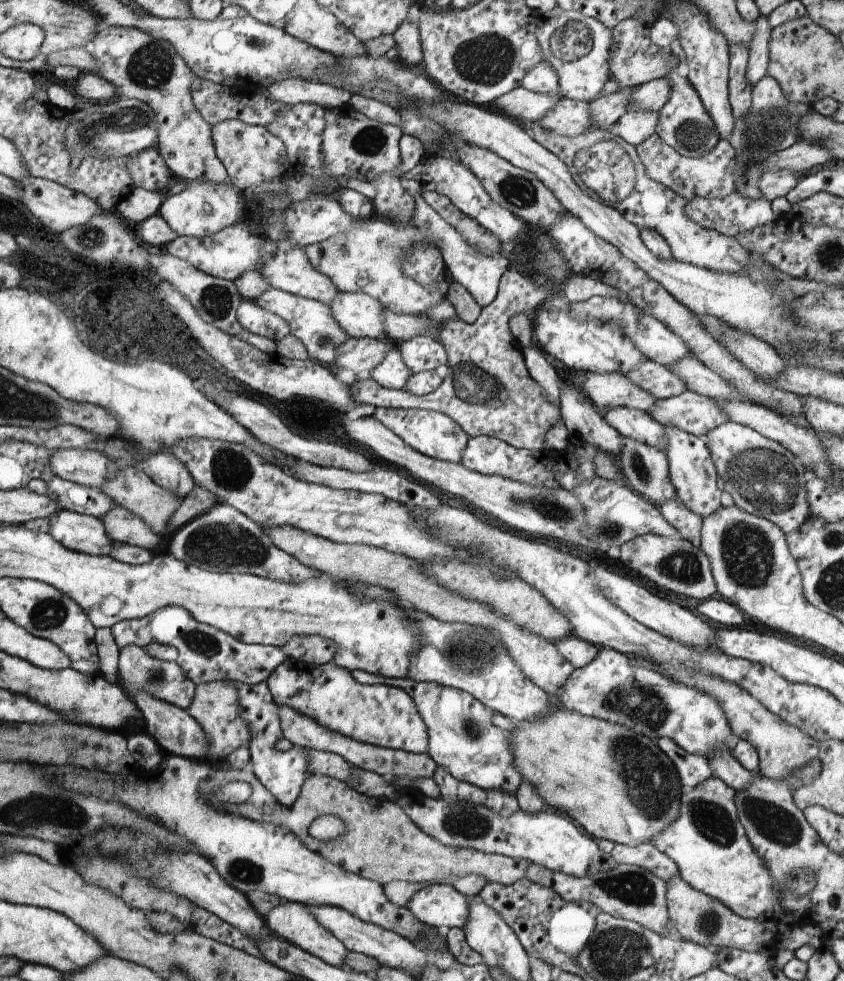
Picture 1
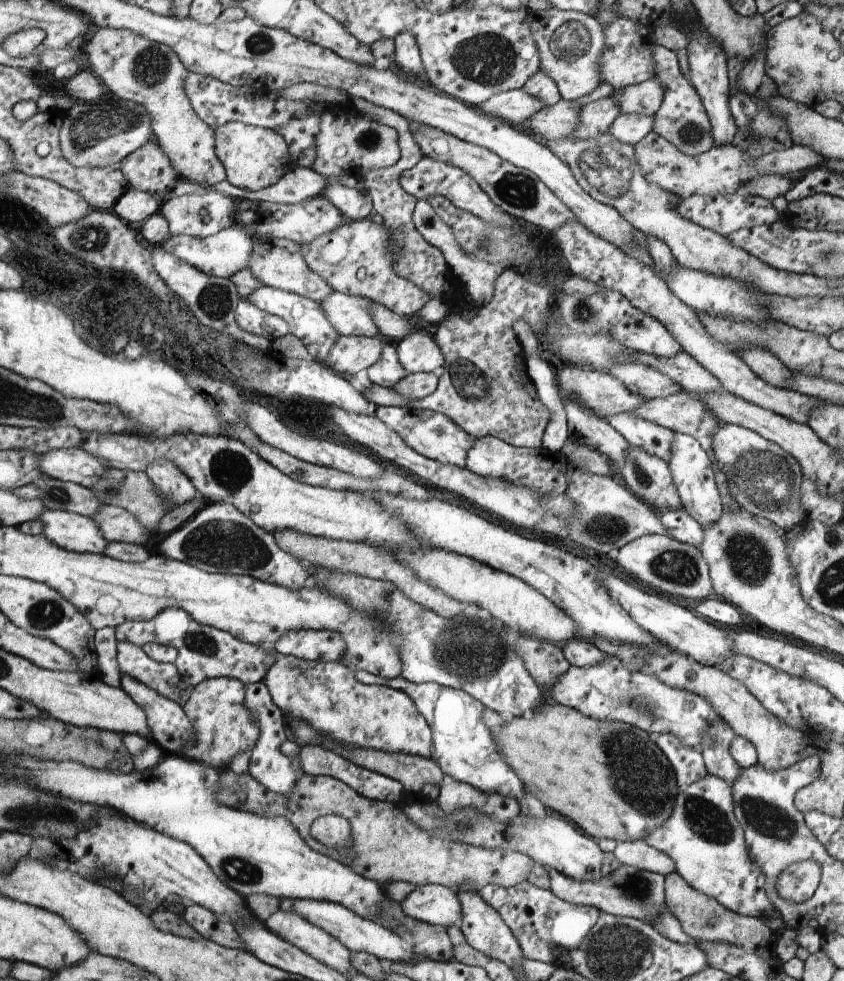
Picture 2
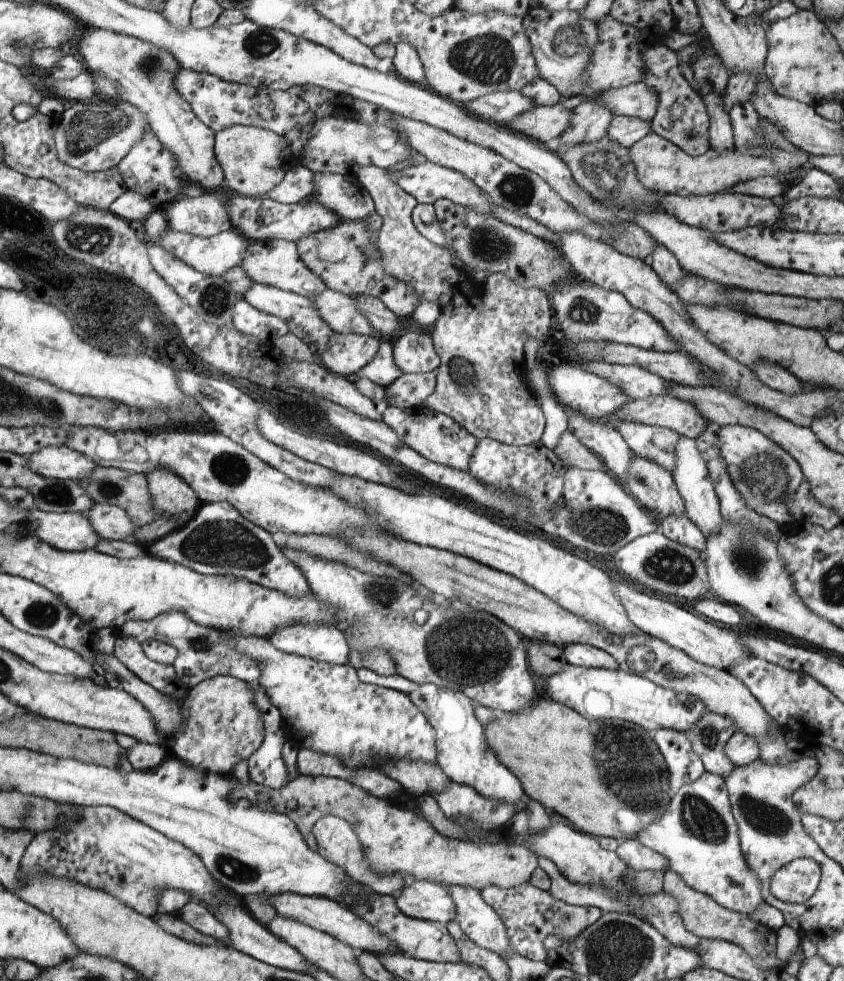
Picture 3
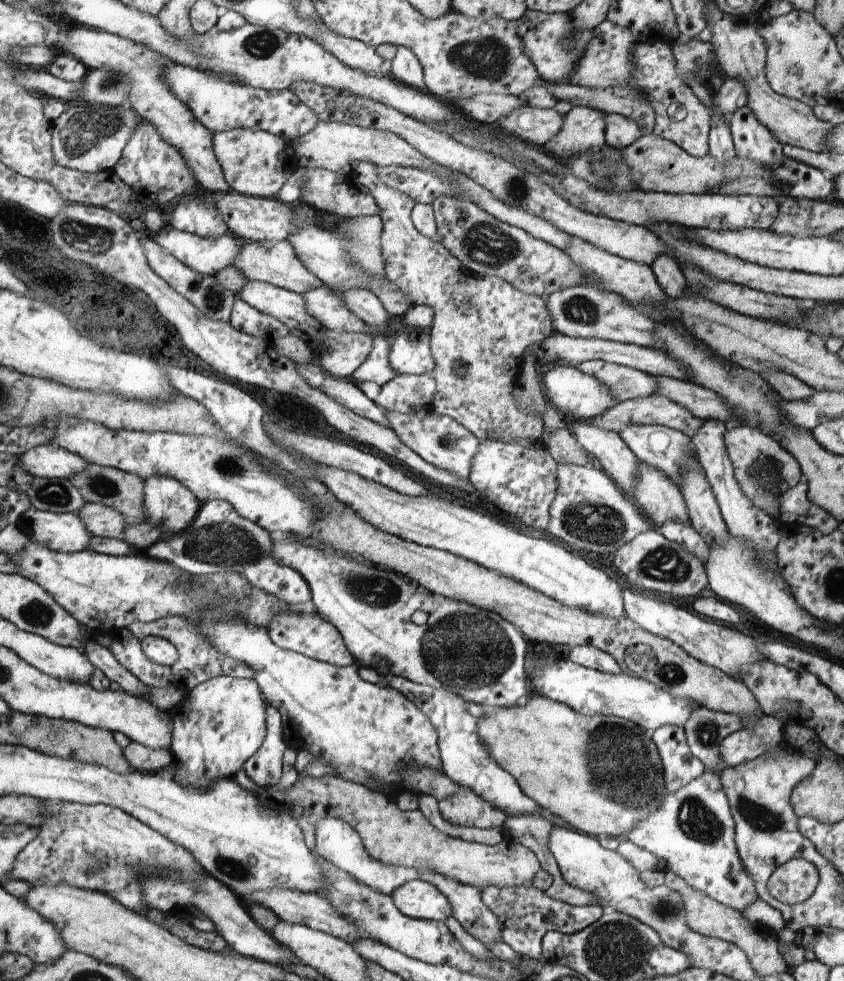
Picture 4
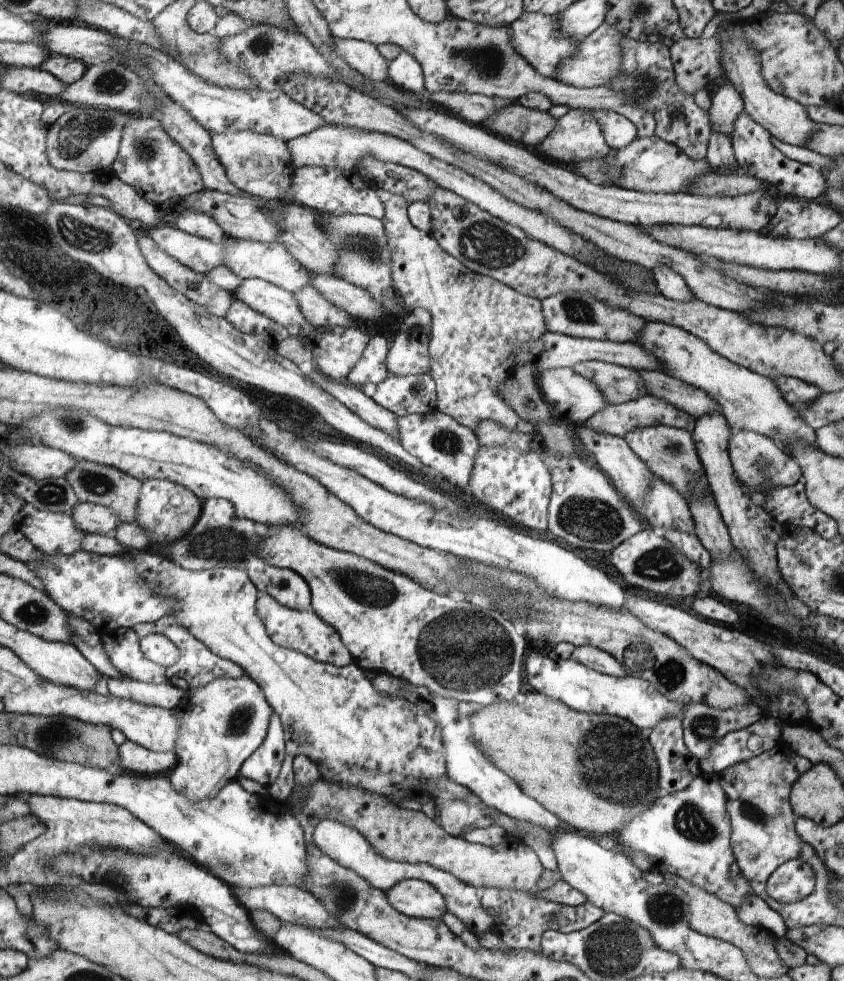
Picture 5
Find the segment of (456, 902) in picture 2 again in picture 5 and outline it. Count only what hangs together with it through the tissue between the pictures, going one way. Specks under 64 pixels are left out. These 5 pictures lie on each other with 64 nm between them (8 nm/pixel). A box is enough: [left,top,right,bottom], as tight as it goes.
[385,879,447,919]

